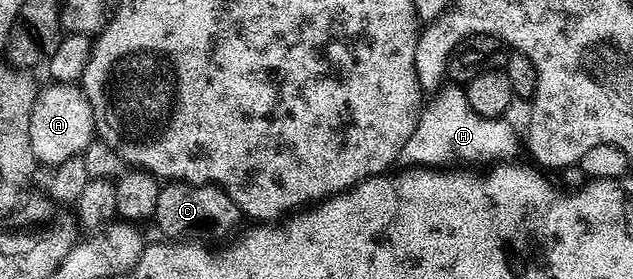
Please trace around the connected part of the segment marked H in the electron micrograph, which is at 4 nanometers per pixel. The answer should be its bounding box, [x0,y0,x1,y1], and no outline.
[399,83,516,167]

